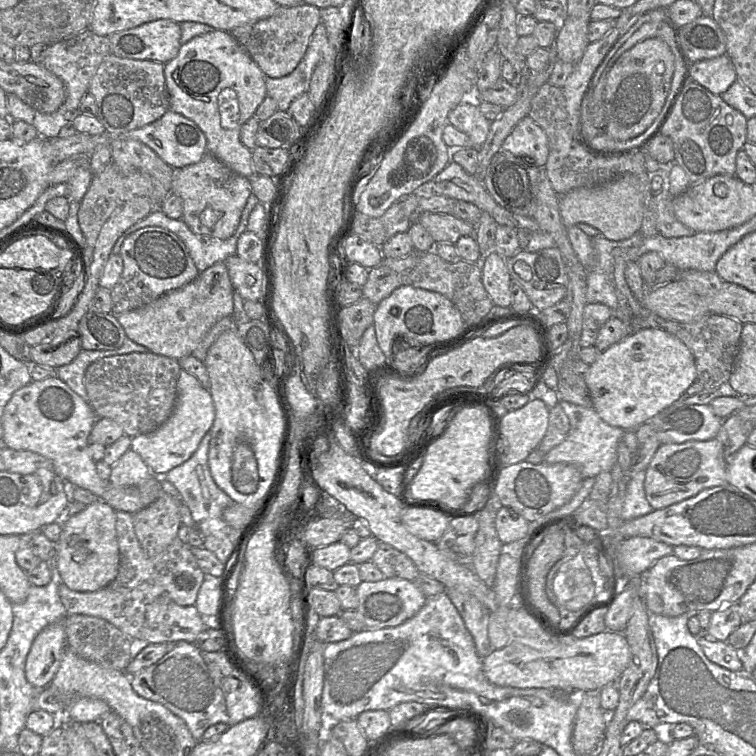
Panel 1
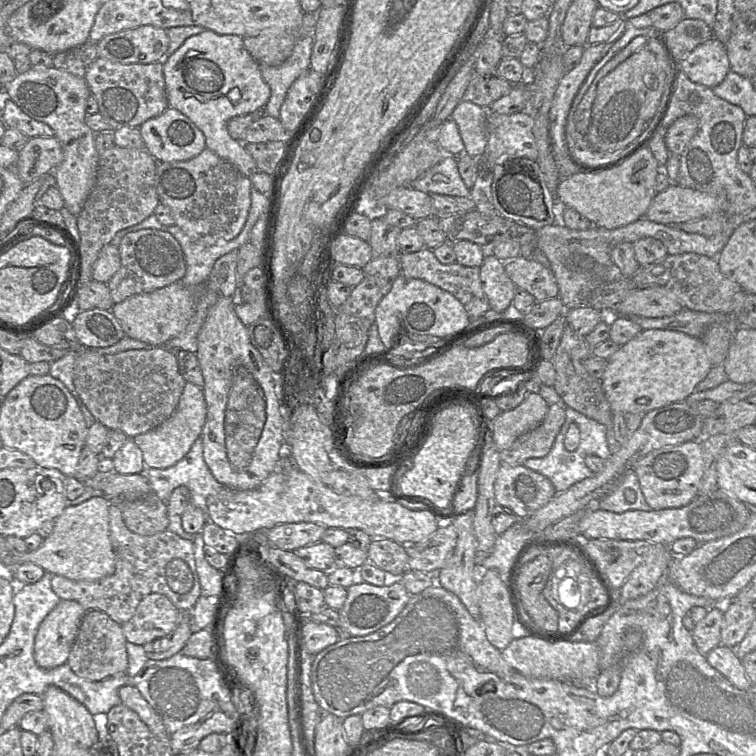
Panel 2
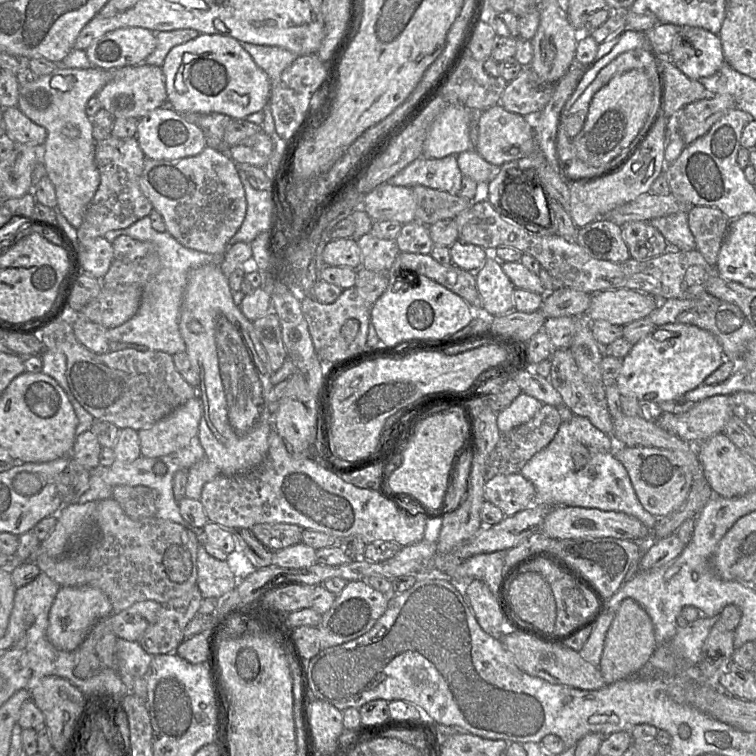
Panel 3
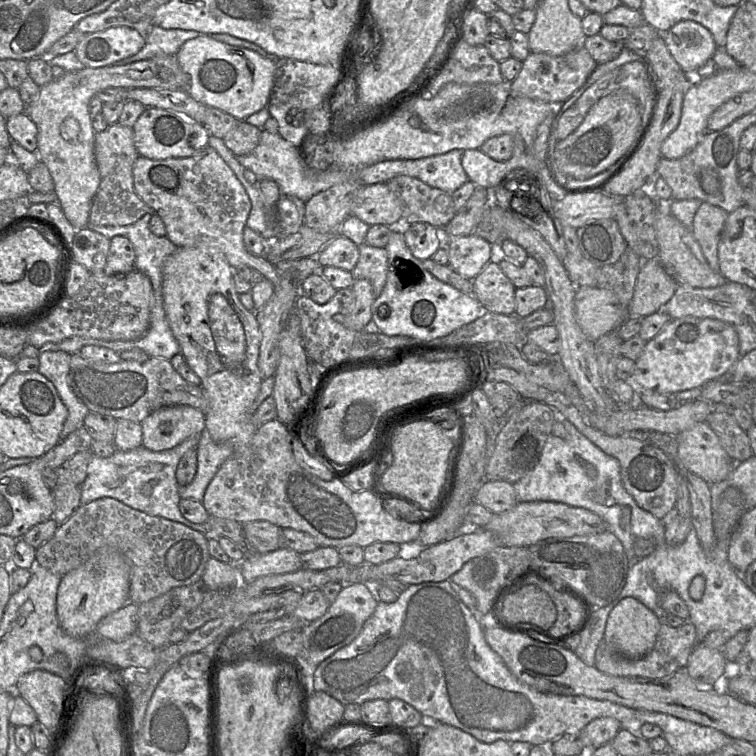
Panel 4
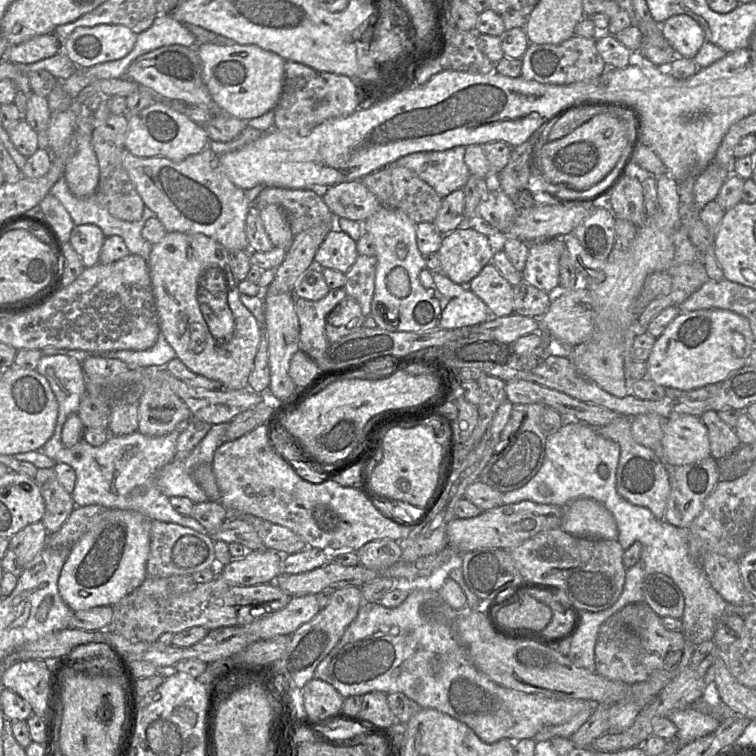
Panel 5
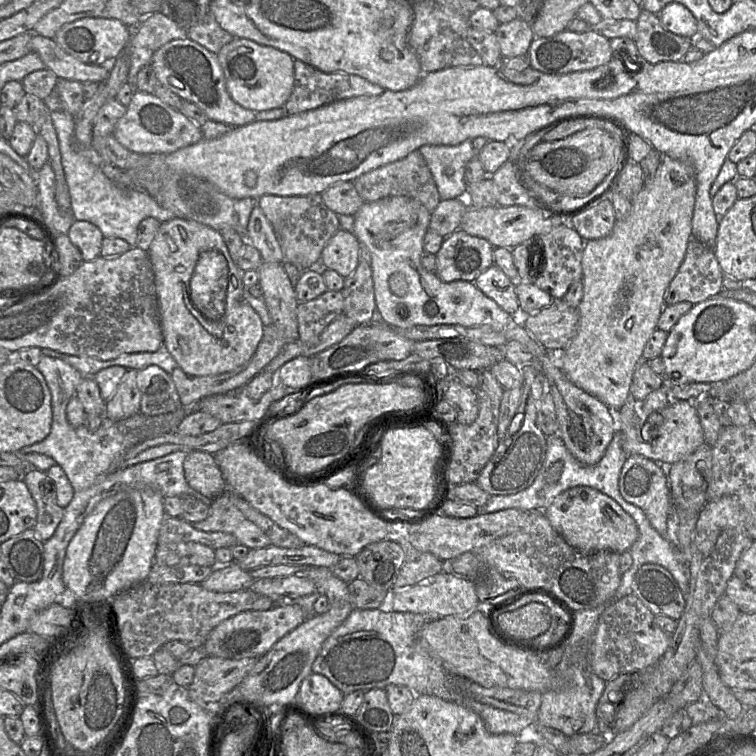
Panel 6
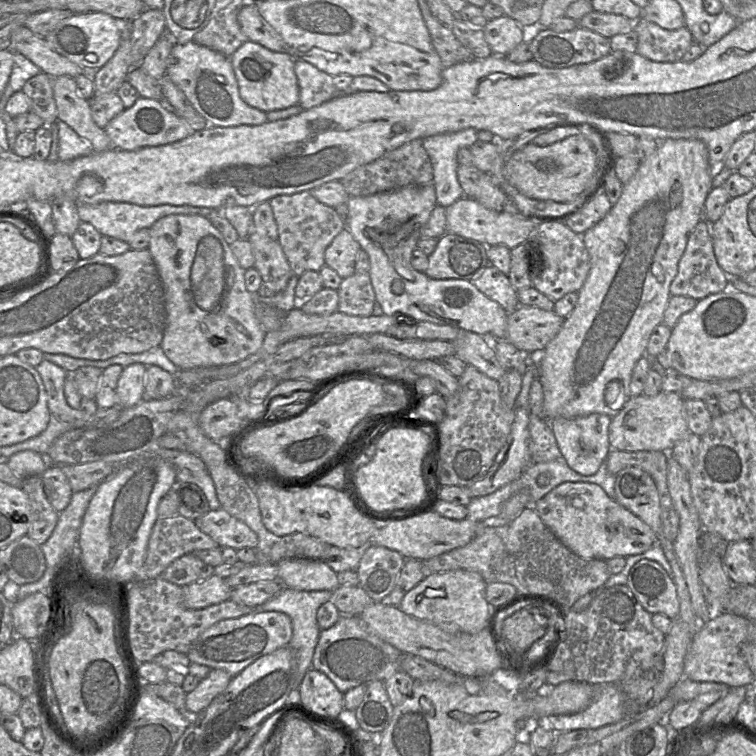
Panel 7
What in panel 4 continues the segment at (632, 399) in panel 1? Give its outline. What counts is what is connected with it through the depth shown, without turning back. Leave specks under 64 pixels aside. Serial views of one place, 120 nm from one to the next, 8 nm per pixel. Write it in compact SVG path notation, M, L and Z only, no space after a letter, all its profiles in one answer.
M686 316L670 320L657 336L646 343L642 354L635 361L633 374L625 381L636 390L638 397L645 390L667 394L702 388L730 371L740 357L739 338L732 325L717 319Z

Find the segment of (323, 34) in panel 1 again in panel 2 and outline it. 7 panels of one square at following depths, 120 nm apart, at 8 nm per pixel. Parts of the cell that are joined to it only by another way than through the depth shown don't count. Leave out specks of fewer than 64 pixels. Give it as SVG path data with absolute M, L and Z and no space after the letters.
M314 34L297 41L291 56L279 66L259 64L264 81L270 86L270 98L265 106L267 114L280 118L280 108L290 86L310 69Z

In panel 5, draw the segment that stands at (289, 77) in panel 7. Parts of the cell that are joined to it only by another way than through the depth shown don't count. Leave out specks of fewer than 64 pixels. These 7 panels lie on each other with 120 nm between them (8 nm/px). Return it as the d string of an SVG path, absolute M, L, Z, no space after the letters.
M201 43L196 51L202 65L203 81L212 99L226 115L250 120L277 106L285 81L286 60L281 56L257 45Z

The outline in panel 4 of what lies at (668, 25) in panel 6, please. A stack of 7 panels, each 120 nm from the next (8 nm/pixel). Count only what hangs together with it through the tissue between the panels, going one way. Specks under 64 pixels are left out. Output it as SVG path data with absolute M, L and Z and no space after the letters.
M682 20L661 34L686 75L693 75L718 49L710 31L693 20Z

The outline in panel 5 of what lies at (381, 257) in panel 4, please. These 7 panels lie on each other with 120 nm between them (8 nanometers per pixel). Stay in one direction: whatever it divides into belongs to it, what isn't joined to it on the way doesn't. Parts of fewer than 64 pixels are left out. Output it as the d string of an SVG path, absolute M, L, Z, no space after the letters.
M359 254L346 273L346 284L343 287L347 296L354 298L359 303L365 317L369 316L371 312L376 264L376 256Z

